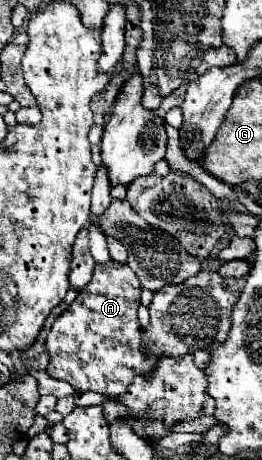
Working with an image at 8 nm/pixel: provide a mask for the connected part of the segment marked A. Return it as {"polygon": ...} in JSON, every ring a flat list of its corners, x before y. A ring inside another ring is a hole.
{"polygon":[[118,262,108,264,96,264,94,276,88,282,86,288,80,290,78,298,68,306,66,312,62,312,50,334,46,336,46,352,50,356,50,364,46,368,48,376,56,380,68,382,76,392,98,392,106,398,116,398,132,384,134,374,144,374,150,368,154,368,156,360,148,360,142,354,142,340,140,340,140,324,136,318,136,308,140,304,140,280,138,276,126,266]]}

